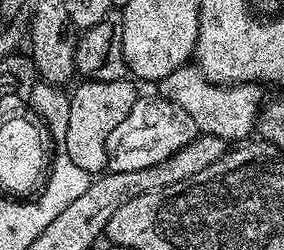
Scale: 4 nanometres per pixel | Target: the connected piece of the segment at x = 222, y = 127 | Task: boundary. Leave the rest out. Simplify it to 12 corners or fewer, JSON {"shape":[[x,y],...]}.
{"shape":[[186,65],[159,91],[194,128],[225,142],[254,134],[262,84],[216,84]]}

